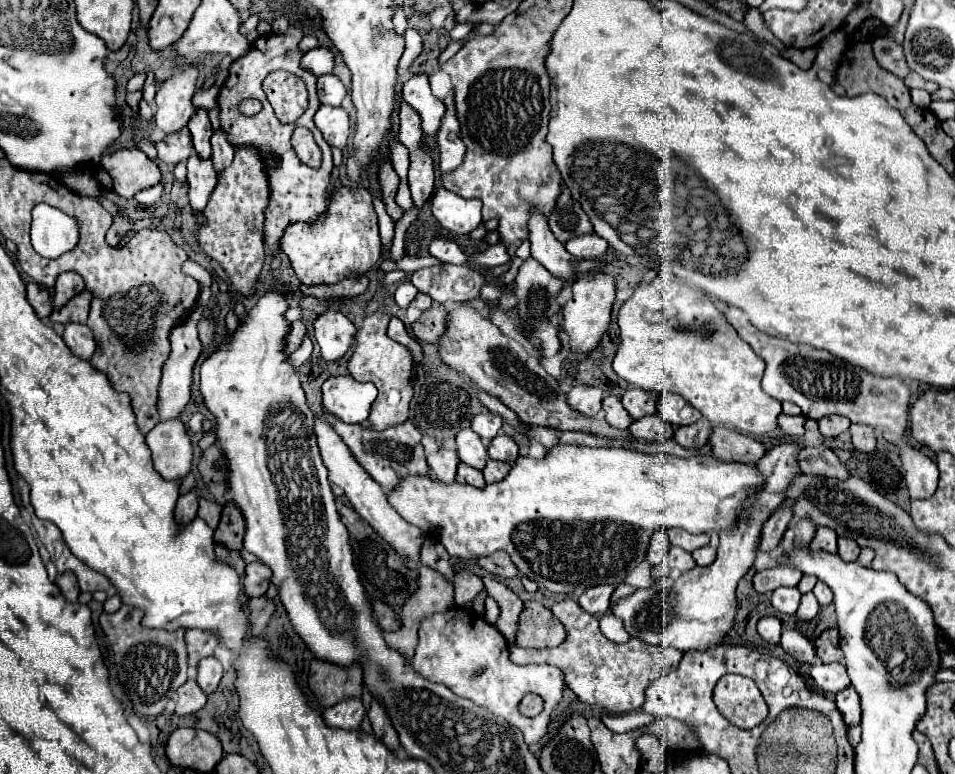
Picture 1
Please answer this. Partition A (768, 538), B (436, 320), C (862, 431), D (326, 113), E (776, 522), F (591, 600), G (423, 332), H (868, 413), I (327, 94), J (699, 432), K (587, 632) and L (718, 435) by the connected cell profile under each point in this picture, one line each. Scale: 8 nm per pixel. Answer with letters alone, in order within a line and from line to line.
A E
B G
C
D
F
H
I
J
K
L

